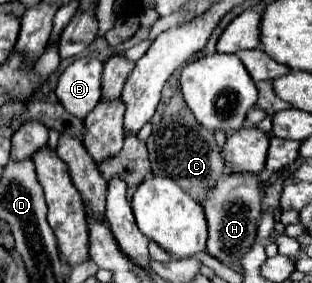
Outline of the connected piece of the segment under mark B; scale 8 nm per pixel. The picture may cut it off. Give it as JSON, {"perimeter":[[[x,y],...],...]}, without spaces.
{"perimeter":[[[92,57],[76,59],[64,69],[58,79],[56,97],[62,107],[78,119],[84,119],[100,101],[102,67],[102,61]]]}

